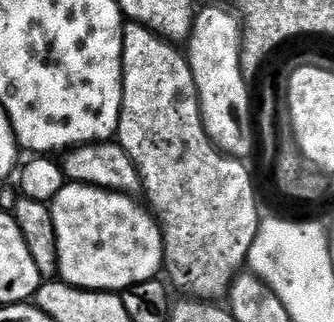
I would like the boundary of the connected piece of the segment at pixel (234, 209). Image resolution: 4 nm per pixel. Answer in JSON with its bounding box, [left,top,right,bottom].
[116,23,260,289]

